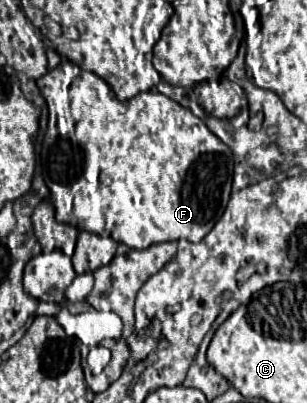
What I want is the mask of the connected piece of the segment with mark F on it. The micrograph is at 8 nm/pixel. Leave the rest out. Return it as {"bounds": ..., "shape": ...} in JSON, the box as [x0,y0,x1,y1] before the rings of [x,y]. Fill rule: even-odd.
{"bounds":[37,60,233,250],"shape":[[[69,60],[41,76],[37,86],[49,106],[49,128],[43,144],[53,144],[53,148],[41,148],[43,178],[51,190],[59,222],[107,234],[135,250],[179,240],[181,236],[189,242],[199,242],[209,234],[229,202],[233,152],[201,118],[161,92],[141,92],[127,102],[119,102],[103,78],[81,70]]]}

